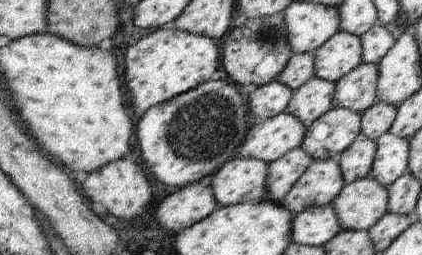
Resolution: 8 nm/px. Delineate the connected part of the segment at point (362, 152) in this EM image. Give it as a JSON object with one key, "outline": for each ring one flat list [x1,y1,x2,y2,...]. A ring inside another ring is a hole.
{"outline":[[361,135,340,153,338,160,346,184,369,177,376,151,376,140]]}

